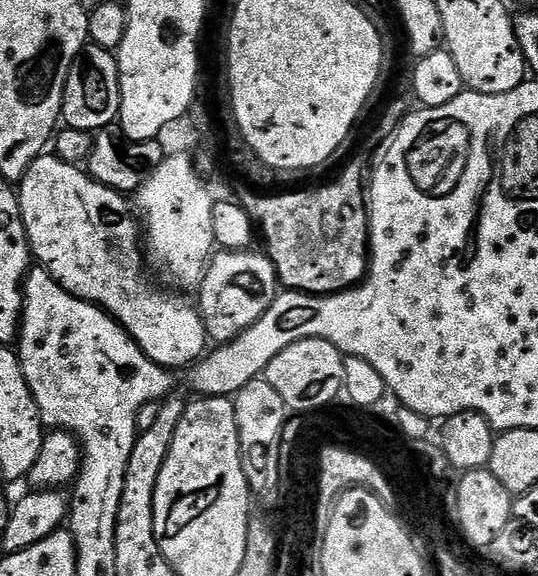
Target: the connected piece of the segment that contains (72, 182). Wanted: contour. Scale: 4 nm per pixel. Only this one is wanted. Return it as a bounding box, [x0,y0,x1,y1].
[18,152,210,367]

